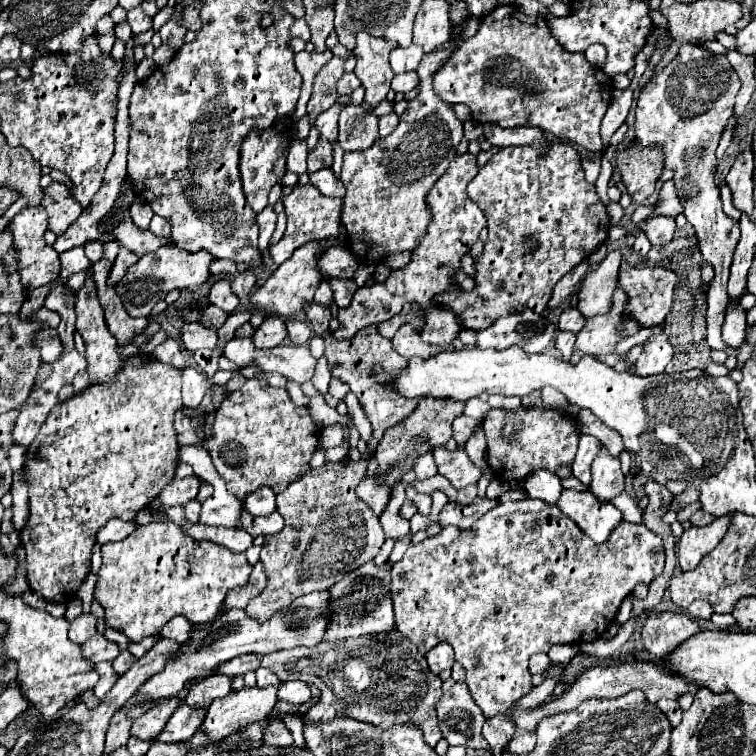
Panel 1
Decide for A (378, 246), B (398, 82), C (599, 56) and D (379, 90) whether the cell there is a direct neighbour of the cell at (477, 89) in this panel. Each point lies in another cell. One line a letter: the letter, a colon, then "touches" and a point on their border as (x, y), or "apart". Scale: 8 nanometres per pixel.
A: touches (433, 81)
B: apart
C: touches (589, 62)
D: apart

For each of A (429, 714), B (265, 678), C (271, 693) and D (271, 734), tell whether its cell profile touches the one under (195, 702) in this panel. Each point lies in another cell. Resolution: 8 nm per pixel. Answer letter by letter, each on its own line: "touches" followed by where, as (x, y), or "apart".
A: touches (224, 674)
B: apart
C: touches (217, 699)
D: apart

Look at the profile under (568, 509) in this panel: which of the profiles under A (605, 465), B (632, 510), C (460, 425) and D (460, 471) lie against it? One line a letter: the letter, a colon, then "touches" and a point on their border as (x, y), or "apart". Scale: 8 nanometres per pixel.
A: touches (597, 497)
B: touches (618, 509)
C: apart
D: apart

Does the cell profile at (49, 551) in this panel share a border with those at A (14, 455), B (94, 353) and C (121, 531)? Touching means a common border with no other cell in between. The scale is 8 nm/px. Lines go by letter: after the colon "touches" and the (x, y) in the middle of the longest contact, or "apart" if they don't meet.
A: touches (25, 457)
B: touches (114, 380)
C: touches (107, 521)

